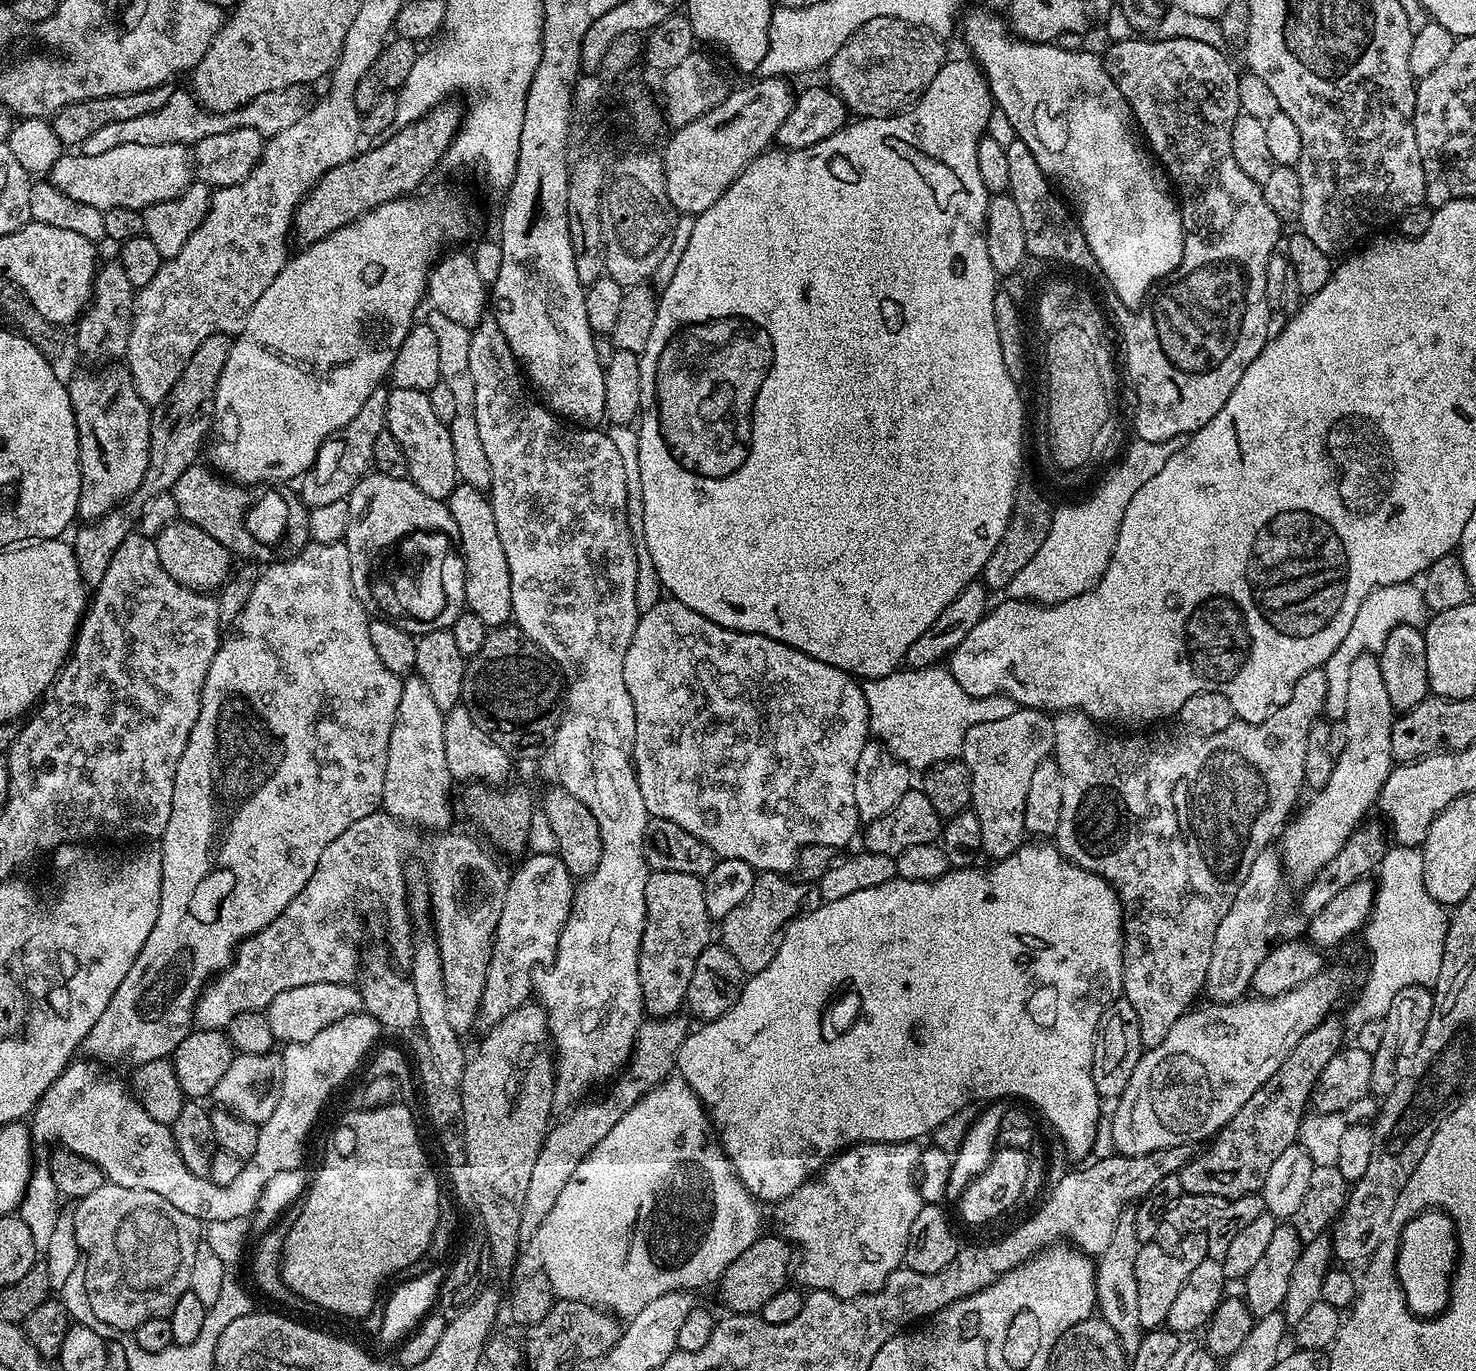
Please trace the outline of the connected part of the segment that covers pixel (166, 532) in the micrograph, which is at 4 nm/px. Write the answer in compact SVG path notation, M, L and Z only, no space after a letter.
M177 518L171 521L154 537L158 550L158 562L162 562L162 570L174 578L182 586L195 592L215 593L223 588L234 568L234 557L222 542L210 538L206 530L198 530L190 522Z

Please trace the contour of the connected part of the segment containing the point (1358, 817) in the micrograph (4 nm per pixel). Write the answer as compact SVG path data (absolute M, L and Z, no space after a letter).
M1372 654L1354 658L1354 666L1350 666L1350 683L1346 689L1346 714L1342 721L1346 726L1346 750L1342 750L1342 754L1335 757L1330 782L1326 782L1326 786L1319 788L1313 795L1316 797L1304 809L1301 807L1291 817L1290 825L1283 829L1278 840L1278 848L1282 853L1285 869L1291 870L1291 873L1293 870L1296 875L1304 876L1303 878L1311 878L1314 874L1318 874L1318 870L1322 870L1322 866L1326 866L1326 862L1330 862L1330 858L1338 854L1340 847L1347 840L1352 839L1352 833L1367 817L1364 815L1371 808L1377 807L1382 786L1394 767L1390 750L1393 719L1394 709L1390 696L1386 694L1386 682L1382 682L1379 659Z

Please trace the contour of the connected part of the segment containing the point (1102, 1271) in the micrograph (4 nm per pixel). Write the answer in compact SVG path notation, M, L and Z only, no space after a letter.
M1125 1210L1118 1218L1118 1226L1114 1226L1114 1235L1110 1237L1110 1242L1106 1250L1095 1261L1096 1266L1096 1307L1098 1309L1099 1319L1104 1320L1111 1328L1114 1334L1118 1334L1118 1342L1122 1342L1125 1353L1130 1354L1138 1350L1138 1342L1142 1342L1144 1332L1138 1322L1138 1281L1134 1278L1134 1258L1138 1258L1138 1250L1142 1241L1138 1238L1138 1230L1134 1230L1135 1211Z

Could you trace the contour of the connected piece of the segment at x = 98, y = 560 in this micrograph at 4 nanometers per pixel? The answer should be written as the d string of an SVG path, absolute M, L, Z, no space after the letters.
M223 332L210 334L210 338L206 338L206 342L198 346L198 350L194 350L190 362L186 362L186 370L182 370L180 380L174 382L170 394L166 394L164 401L152 408L148 465L142 486L135 496L113 512L107 512L105 516L80 526L84 528L75 529L76 540L71 541L71 546L85 589L94 590L100 585L110 566L110 558L114 558L114 550L122 546L125 538L133 535L143 503L163 492L171 493L174 482L178 482L178 478L186 474L188 467L201 459L212 430L212 403L216 383L226 362L226 354L230 354L232 342L233 337Z

